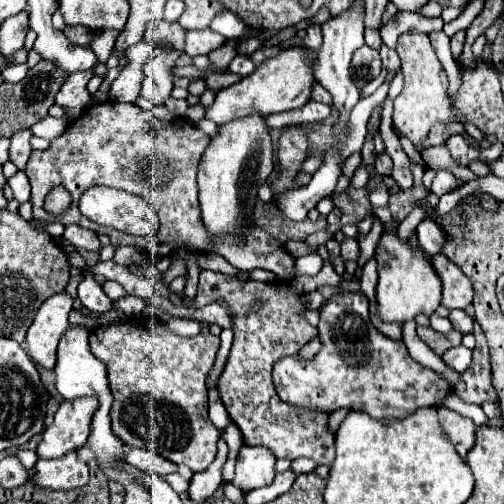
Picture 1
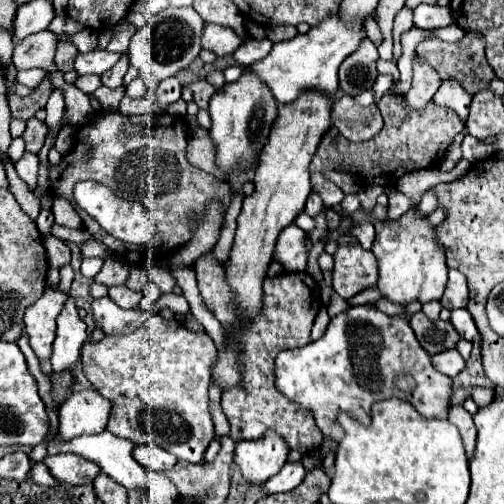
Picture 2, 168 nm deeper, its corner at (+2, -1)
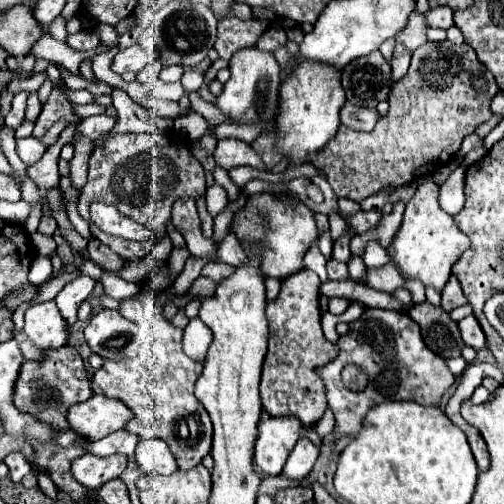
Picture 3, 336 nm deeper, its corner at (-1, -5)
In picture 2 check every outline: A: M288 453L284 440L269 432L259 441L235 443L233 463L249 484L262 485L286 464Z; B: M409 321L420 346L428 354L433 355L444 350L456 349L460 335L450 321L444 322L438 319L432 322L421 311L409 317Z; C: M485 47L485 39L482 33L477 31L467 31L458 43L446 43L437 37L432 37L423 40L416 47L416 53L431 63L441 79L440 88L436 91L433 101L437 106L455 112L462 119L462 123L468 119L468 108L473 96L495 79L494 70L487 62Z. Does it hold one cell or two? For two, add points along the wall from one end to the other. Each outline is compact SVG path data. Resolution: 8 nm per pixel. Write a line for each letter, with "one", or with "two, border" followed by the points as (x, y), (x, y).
A: one
B: one
C: two, border (441, 81), (447, 77), (454, 77), (472, 97)

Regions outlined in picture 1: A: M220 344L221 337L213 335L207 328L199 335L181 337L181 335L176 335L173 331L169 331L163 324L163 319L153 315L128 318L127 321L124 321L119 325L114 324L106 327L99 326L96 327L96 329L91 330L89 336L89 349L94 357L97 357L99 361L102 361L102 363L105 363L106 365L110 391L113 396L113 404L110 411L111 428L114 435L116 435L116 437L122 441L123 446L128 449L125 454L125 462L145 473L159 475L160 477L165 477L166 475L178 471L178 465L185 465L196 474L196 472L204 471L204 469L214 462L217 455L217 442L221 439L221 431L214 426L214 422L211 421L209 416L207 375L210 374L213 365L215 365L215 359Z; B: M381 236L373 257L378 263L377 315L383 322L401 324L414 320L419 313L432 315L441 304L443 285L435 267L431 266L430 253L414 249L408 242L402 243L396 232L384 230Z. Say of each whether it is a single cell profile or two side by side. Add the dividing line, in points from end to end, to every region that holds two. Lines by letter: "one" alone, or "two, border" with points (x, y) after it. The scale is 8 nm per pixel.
A: two, border (128, 449), (131, 447), (148, 448), (158, 452), (177, 465)
B: one

